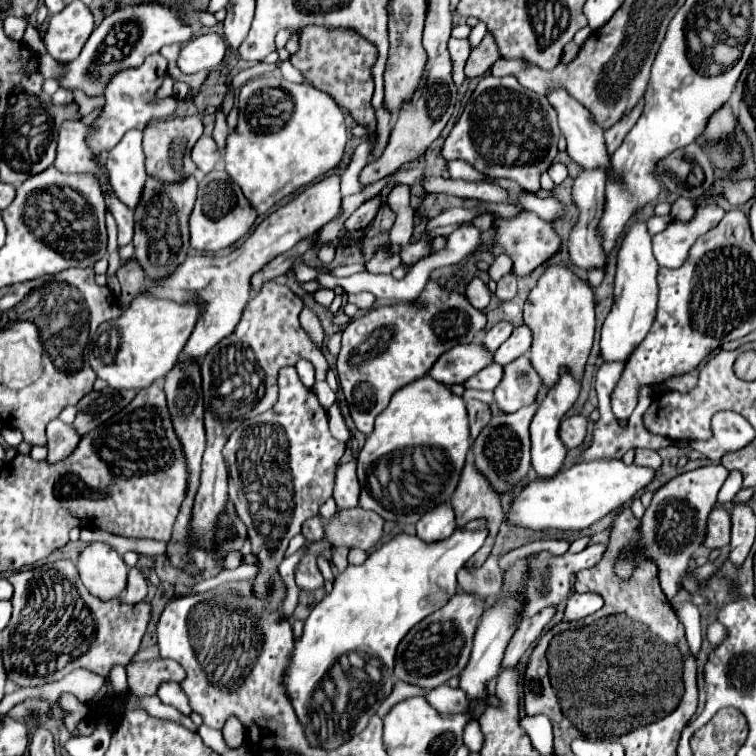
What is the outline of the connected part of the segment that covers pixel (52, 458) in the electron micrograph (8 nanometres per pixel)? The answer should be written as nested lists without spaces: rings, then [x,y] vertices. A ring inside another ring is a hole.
[[[54,419],[48,423],[48,429],[46,429],[46,433],[48,433],[48,463],[62,461],[76,449],[80,435],[74,431],[76,431],[74,425],[66,425],[60,419]]]

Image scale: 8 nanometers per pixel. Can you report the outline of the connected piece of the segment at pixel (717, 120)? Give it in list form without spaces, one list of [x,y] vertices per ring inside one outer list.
[[[722,107],[722,111],[718,111],[718,115],[714,115],[714,119],[708,123],[702,141],[704,139],[718,139],[724,135],[730,135],[730,131],[734,131],[734,115],[730,107]]]

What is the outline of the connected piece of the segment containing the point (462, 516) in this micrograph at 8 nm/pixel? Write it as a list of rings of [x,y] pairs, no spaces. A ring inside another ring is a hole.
[[[466,461],[462,479],[452,497],[452,509],[456,515],[458,529],[474,519],[484,519],[488,525],[488,539],[486,539],[482,551],[478,551],[466,563],[468,569],[476,569],[488,559],[488,555],[494,547],[494,539],[496,539],[498,527],[502,523],[502,505],[500,505],[500,499],[494,495],[494,491],[490,491],[490,487],[486,487],[486,479],[482,479],[482,475],[478,475],[478,471],[474,471],[474,467],[470,467],[470,461]]]

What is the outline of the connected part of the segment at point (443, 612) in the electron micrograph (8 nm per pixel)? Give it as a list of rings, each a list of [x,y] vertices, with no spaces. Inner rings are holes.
[[[456,593],[442,609],[422,619],[422,623],[418,623],[418,627],[414,627],[414,631],[410,631],[406,639],[402,639],[402,643],[398,645],[394,675],[400,681],[418,685],[426,691],[446,683],[450,677],[460,675],[468,663],[472,637],[484,609],[484,599],[476,599],[470,593]]]

